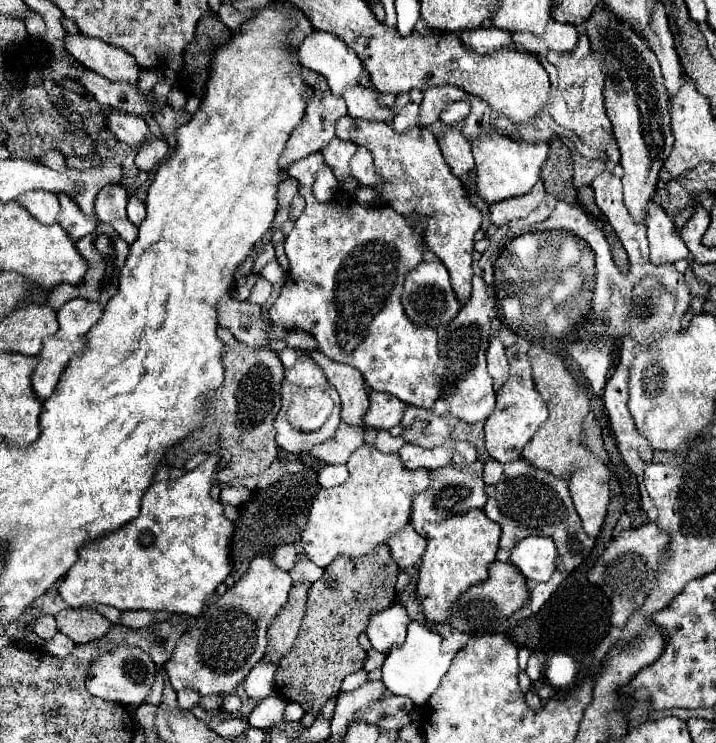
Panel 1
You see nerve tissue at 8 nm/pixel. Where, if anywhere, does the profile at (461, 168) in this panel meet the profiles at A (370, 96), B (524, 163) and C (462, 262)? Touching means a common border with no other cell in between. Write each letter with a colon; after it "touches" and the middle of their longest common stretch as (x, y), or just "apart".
A: apart
B: touches (473, 158)
C: touches (446, 161)

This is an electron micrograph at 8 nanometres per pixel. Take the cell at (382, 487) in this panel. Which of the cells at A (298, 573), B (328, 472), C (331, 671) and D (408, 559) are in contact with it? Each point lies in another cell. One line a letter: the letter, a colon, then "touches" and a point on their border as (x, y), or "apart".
A: touches (315, 563)
B: touches (343, 482)
C: touches (355, 556)
D: touches (396, 531)

